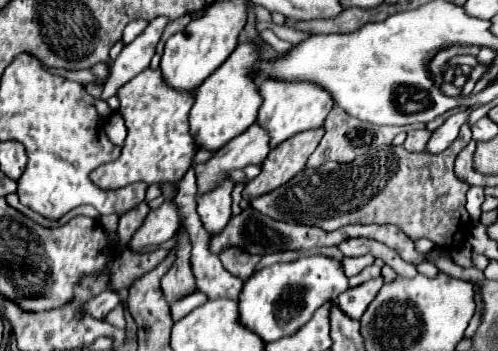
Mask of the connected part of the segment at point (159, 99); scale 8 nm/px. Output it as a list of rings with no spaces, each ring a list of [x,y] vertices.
[[[146,69],[122,85],[116,97],[120,101],[118,113],[124,117],[128,127],[128,137],[122,147],[122,155],[116,161],[98,167],[92,173],[92,181],[104,189],[118,189],[136,181],[144,181],[148,185],[180,181],[196,153],[196,145],[188,133],[192,95],[166,87],[164,81],[160,81],[160,71]]]

